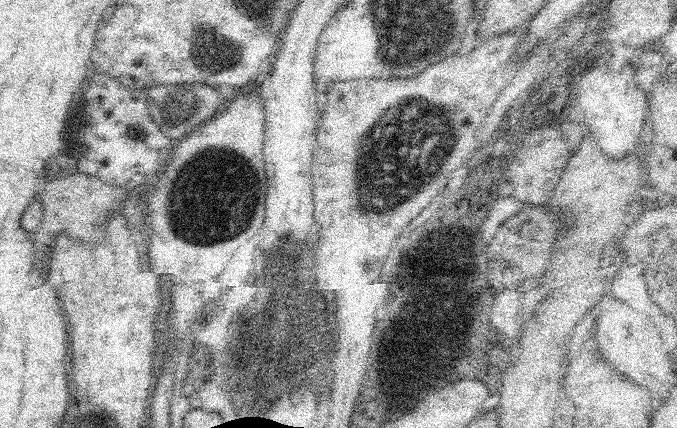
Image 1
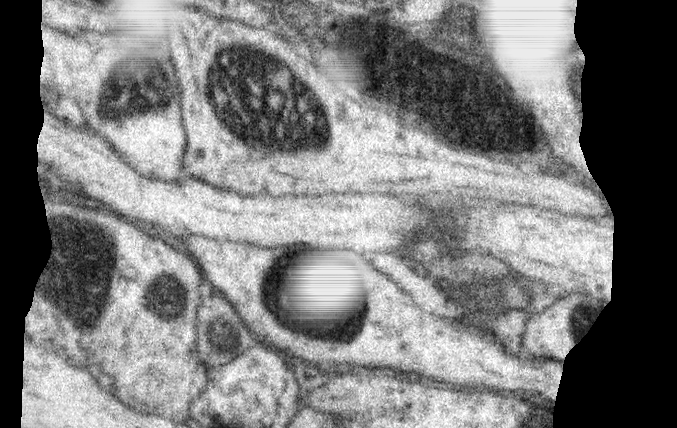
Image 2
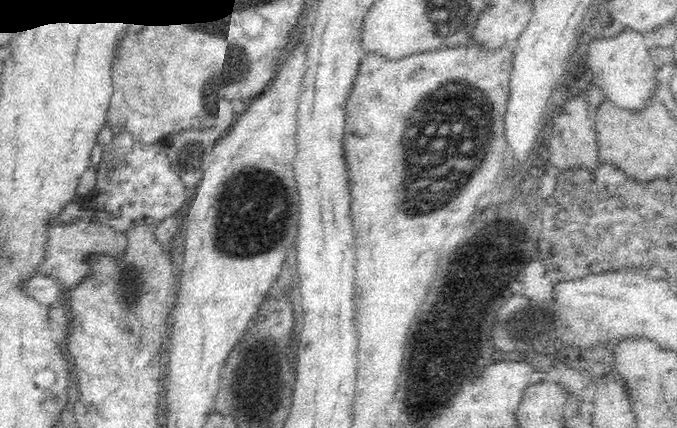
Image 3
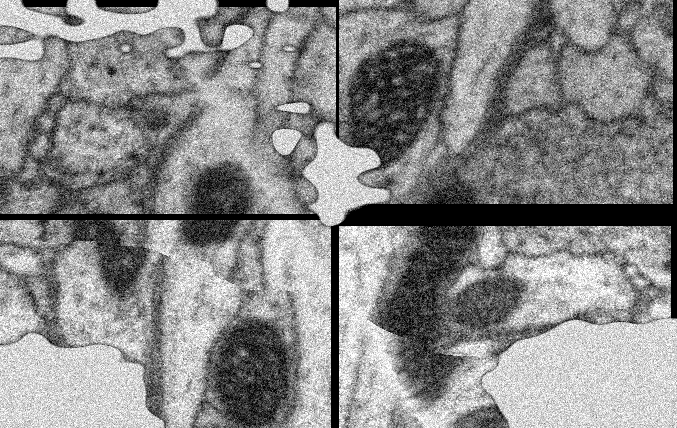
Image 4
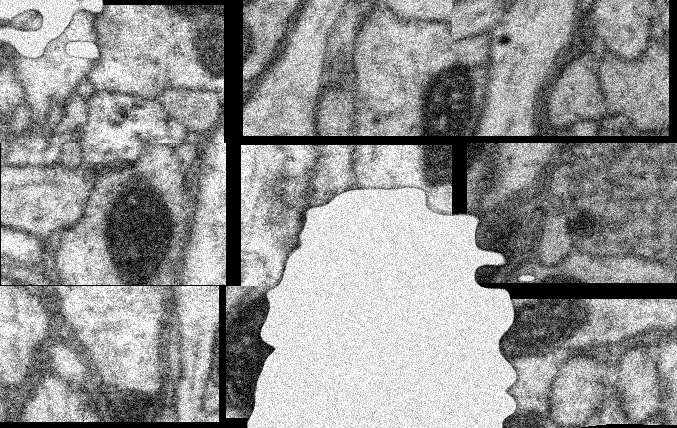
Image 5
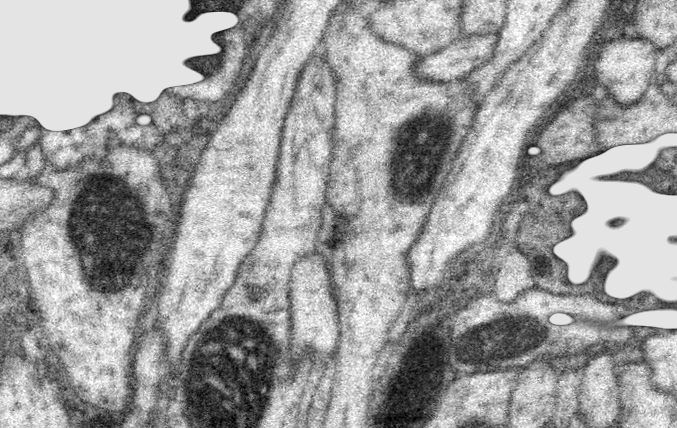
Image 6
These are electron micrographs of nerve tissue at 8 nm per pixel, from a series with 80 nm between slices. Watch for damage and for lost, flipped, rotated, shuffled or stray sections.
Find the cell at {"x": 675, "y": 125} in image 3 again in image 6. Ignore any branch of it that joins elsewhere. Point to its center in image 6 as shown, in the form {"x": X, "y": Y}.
{"x": 647, "y": 134}

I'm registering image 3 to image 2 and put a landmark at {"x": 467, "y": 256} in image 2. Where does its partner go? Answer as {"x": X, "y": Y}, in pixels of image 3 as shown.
{"x": 297, "y": 362}

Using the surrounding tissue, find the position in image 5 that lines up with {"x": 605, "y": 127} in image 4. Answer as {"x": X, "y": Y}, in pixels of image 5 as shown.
{"x": 676, "y": 150}

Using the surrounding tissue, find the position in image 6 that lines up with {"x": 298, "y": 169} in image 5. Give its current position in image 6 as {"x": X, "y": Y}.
{"x": 268, "y": 188}

